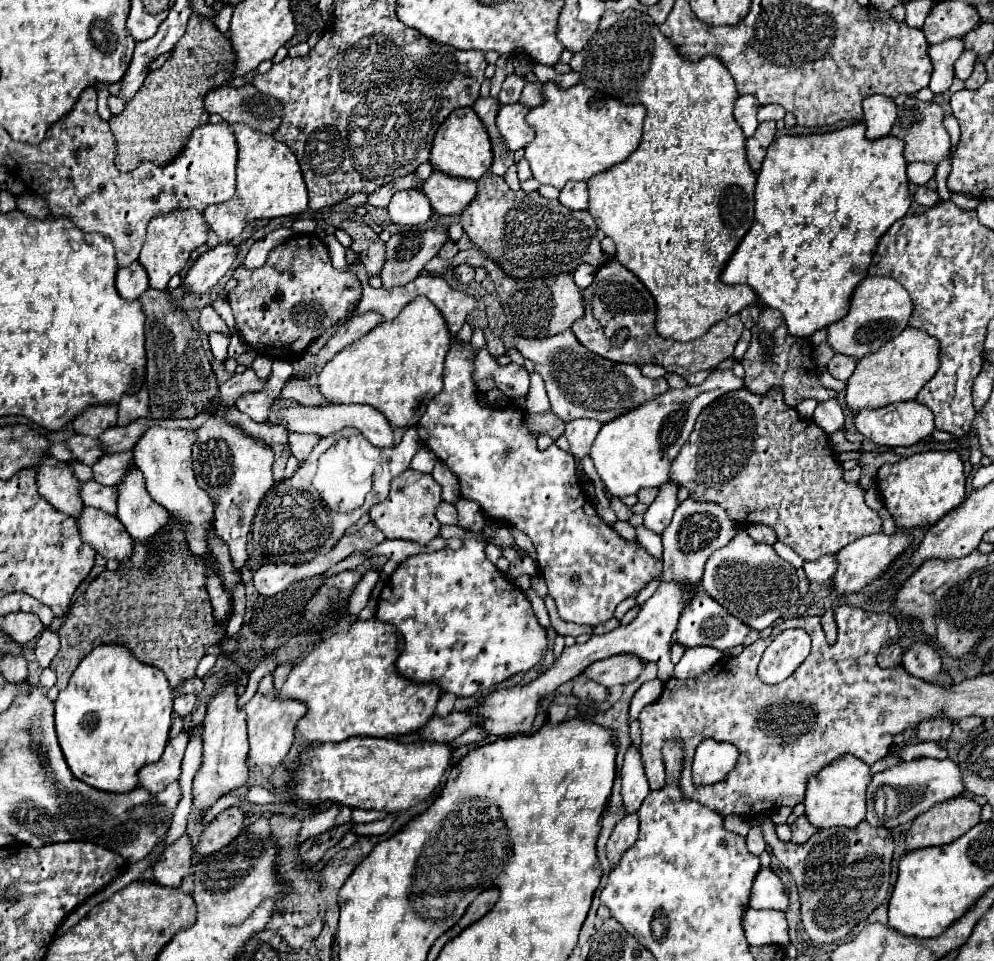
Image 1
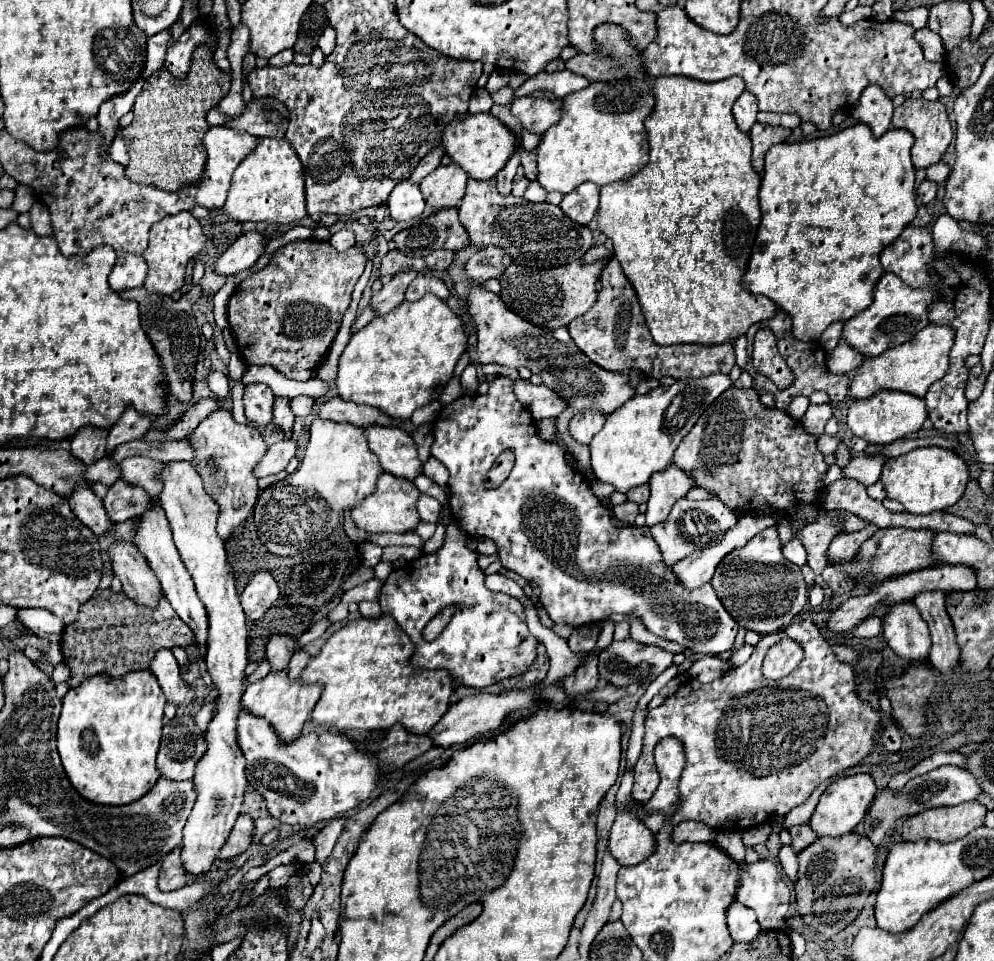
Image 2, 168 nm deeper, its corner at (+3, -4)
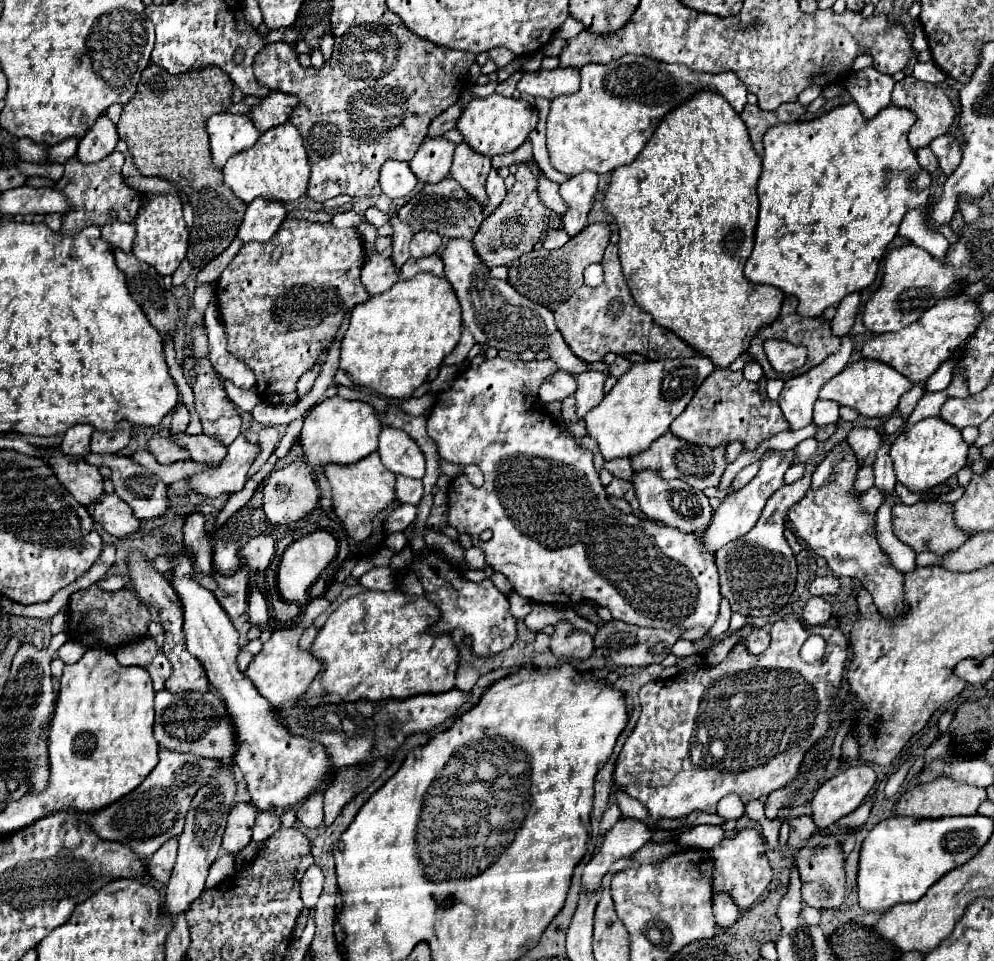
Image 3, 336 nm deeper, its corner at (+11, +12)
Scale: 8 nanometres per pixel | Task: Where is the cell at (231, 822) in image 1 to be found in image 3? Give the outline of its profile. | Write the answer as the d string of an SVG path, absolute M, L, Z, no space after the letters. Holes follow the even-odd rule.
M237 804L231 812L229 812L229 820L227 820L227 828L223 834L223 848L227 852L241 852L249 842L251 842L251 832L255 826L255 808L251 804Z

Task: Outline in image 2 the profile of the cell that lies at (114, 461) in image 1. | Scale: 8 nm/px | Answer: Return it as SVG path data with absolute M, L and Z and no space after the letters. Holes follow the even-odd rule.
M125 458L119 464L119 472L121 472L121 480L133 484L133 486L141 486L145 488L145 492L149 492L153 498L157 498L157 494L161 492L161 484L155 480L155 474L159 472L163 462L151 460L151 458Z

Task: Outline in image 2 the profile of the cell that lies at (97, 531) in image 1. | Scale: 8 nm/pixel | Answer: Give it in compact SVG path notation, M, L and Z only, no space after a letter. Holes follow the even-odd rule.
M127 540L111 542L109 558L115 576L123 584L123 592L139 604L155 606L161 594L161 586L147 560L139 554L137 546Z

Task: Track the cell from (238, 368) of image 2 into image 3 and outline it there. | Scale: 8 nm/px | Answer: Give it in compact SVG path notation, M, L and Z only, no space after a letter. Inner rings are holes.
M225 382L225 390L227 390L231 402L233 402L237 408L241 408L243 412L251 412L251 410L259 404L259 400L261 400L257 394L253 394L253 390L243 392L243 390L239 390L237 386L233 386L231 382Z

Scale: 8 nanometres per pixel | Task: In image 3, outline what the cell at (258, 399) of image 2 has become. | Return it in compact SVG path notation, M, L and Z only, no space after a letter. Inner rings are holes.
M215 296L211 298L211 302L205 310L205 324L207 324L207 330L209 330L210 361L213 368L219 372L219 376L223 380L231 380L241 390L255 388L253 370L247 368L241 360L237 360L227 350L225 332L223 332L223 326L219 322L219 312L217 312L217 306L215 306Z

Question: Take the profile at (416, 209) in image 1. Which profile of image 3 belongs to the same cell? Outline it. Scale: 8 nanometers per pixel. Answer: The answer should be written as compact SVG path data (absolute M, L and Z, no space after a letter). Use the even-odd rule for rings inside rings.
M387 160L381 166L379 172L379 186L389 198L401 198L407 196L417 184L417 178L413 176L407 162L395 162Z

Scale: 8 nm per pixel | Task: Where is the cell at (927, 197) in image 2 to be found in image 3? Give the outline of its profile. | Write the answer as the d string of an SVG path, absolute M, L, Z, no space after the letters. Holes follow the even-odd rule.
M927 146L927 148L923 148L923 150L917 150L917 160L919 160L919 164L921 164L927 172L935 172L935 170L939 168L937 158L933 156L933 152L931 152L931 148L929 148L929 146Z

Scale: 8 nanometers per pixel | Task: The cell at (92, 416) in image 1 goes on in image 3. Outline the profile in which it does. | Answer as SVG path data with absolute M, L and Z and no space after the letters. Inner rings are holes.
M77 424L77 426L69 428L63 436L59 452L63 452L63 456L71 456L71 458L85 458L89 454L91 434L93 434L91 426Z

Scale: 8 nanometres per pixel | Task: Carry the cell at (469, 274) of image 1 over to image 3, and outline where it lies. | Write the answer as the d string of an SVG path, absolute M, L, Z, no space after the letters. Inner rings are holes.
M521 164L515 174L515 184L507 192L503 204L481 224L479 232L473 238L477 254L483 258L483 262L493 268L493 266L509 266L513 260L521 258L523 254L531 252L535 244L543 242L547 230L561 230L563 228L563 218L549 210L539 194L537 194L537 176L531 172L527 164Z

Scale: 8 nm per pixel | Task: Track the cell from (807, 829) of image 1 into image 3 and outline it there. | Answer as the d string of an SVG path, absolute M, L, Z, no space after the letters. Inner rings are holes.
M801 816L801 818L795 818L795 820L791 820L791 832L789 832L789 846L791 848L795 848L801 840L807 840L807 838L811 838L811 834L815 832L815 824L813 824L813 820L809 818L809 816Z

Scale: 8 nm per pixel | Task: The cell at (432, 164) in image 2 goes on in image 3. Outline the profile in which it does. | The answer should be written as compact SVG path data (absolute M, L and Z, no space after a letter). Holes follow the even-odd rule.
M453 104L445 114L441 114L439 118L435 118L429 126L429 136L443 136L445 132L449 132L451 128L455 128L457 120L461 118L461 112L463 112L463 106L459 104Z

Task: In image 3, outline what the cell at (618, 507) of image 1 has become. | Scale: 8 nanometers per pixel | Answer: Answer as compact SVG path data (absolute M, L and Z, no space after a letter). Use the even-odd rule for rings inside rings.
M613 478L611 484L607 486L607 494L609 496L615 496L615 498L623 498L623 494L631 488L631 482L629 480L617 480Z

